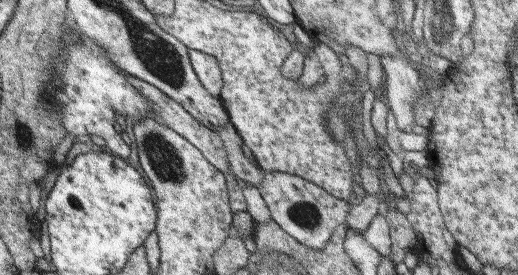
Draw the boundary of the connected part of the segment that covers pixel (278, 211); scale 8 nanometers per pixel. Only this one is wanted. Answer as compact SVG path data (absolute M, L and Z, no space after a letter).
M263 171L262 182L256 189L269 209L271 219L290 237L312 250L322 249L337 228L348 229L350 203L334 197L315 182L288 173Z

